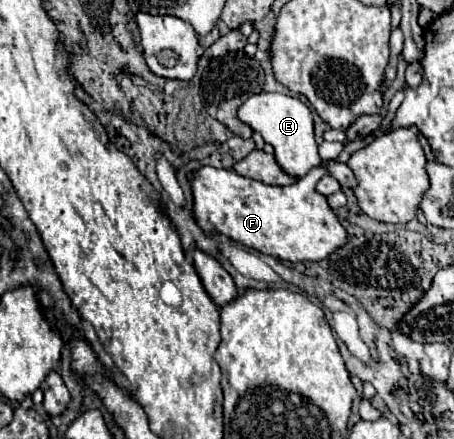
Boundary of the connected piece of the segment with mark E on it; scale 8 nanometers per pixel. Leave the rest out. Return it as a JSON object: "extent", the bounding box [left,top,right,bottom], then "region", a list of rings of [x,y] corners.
{"extent":[237,93,321,177],"region":[[[257,93],[257,95],[251,95],[239,107],[237,117],[245,125],[249,125],[253,131],[261,133],[265,143],[273,145],[277,163],[289,175],[305,177],[313,167],[321,163],[317,153],[315,133],[313,133],[313,115],[303,101],[289,95],[281,95],[281,93]]]}

